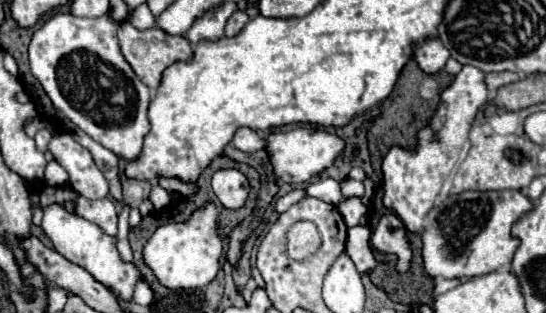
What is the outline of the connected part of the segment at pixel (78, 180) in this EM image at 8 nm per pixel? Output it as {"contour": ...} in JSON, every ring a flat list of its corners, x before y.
{"contour":[[70,133,54,135,48,143,52,157,68,171,68,183,74,191,90,200,109,195,109,183,98,169,88,149,84,149]]}

